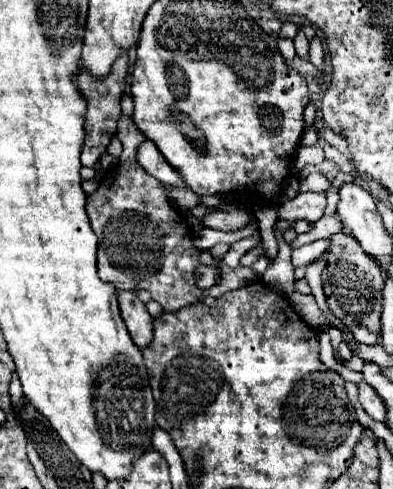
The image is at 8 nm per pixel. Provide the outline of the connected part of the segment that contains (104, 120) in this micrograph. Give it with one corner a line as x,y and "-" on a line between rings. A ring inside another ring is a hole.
121,54
113,64
111,74
105,78
99,78
99,80
93,78
89,72
81,72
77,76
77,88
83,94
83,98
87,100
85,146
83,146
83,154
81,154
83,166
97,166
101,156
107,152
111,136
117,132
117,120
121,118
121,96
125,92
125,76
127,76
127,68
129,68
127,62
129,62
127,54

